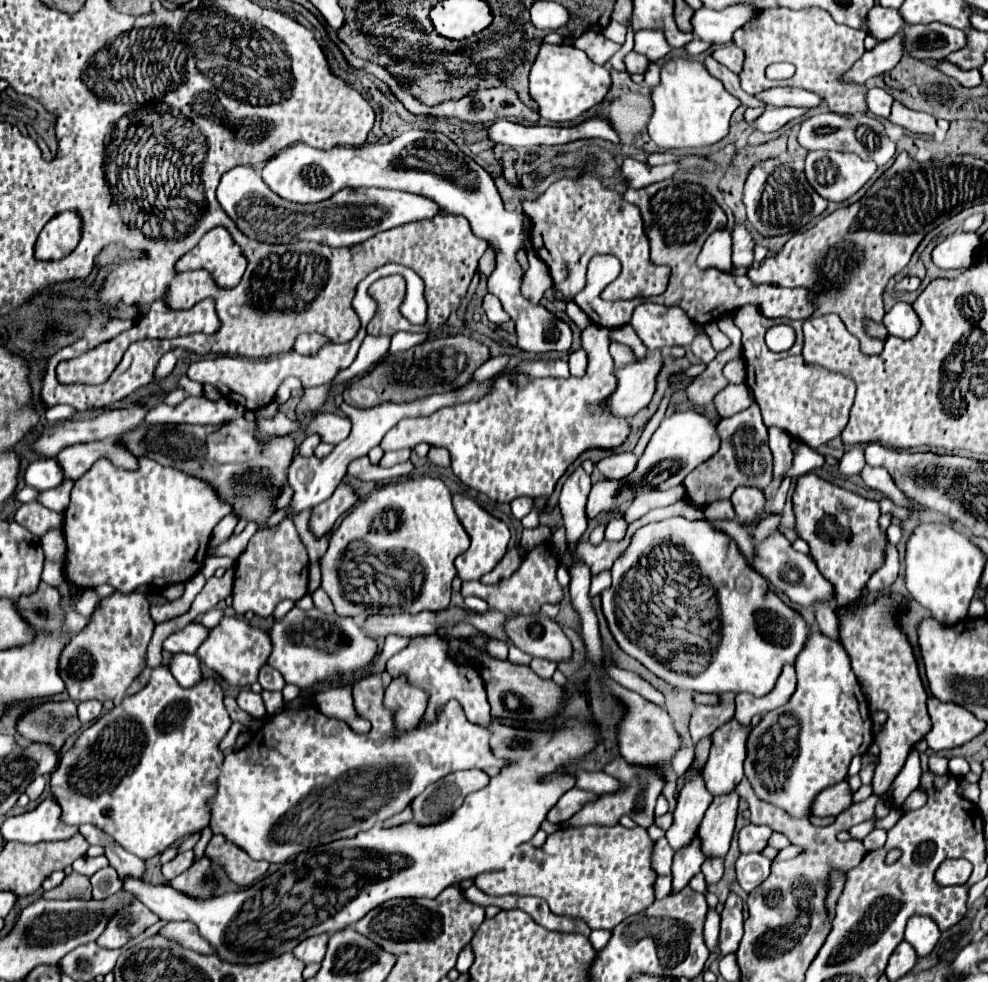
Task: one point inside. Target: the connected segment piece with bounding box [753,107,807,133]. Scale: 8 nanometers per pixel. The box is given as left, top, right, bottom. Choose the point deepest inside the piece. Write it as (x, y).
(772, 120)

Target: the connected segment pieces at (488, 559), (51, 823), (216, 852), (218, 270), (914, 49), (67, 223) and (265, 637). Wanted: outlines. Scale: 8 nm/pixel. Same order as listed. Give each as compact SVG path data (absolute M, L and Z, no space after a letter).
M455 493L453 495L453 505L455 505L455 511L459 515L459 521L461 525L465 527L465 531L469 533L471 537L471 547L459 555L455 559L455 567L457 567L457 575L461 577L461 581L479 581L485 573L489 573L499 561L501 557L505 555L507 551L507 543L509 543L509 527L495 519L493 515L489 515L485 509L481 509L478 502L465 494Z
M43 799L33 811L7 817L1 825L1 835L5 841L21 841L21 843L41 843L41 841L61 841L69 839L79 831L79 827L65 825L59 821L57 801Z
M215 835L209 841L205 855L209 859L213 859L215 863L223 865L227 869L231 881L235 881L239 885L251 885L269 867L267 861L251 859L241 847L237 847L235 843L227 841L225 835Z
M215 227L203 235L203 239L185 253L177 263L175 269L179 273L205 269L211 273L217 285L237 285L245 273L245 257L239 245L231 239L231 235L223 227Z
M943 23L909 25L903 29L905 51L915 59L943 59L967 45L967 33Z
M59 213L41 231L35 243L35 257L43 261L57 261L75 251L81 241L81 217L77 213Z
M223 617L217 627L209 631L207 641L203 641L197 649L201 663L205 663L209 669L219 673L229 685L233 687L247 687L253 685L259 677L259 669L267 663L271 655L271 637L265 629L251 627L247 621L239 617Z

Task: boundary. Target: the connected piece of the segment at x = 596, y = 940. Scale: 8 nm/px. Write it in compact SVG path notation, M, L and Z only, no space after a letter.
M597 929L589 935L589 941L591 941L591 945L595 945L597 951L603 949L609 943L609 939L611 939L611 931L607 931L607 929Z

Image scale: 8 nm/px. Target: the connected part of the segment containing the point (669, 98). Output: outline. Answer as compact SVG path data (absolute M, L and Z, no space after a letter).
M673 57L661 67L661 83L651 95L655 113L649 121L649 135L659 147L669 149L709 147L721 141L729 133L731 113L739 107L739 101L701 63L681 57Z

